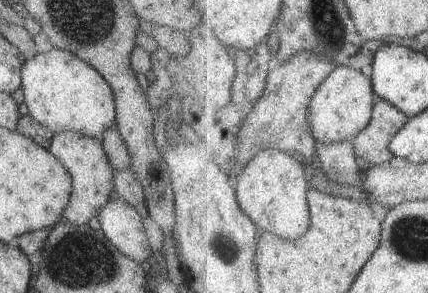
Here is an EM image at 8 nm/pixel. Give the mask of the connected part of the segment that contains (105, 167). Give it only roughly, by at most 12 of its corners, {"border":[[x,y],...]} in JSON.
{"border":[[53,134],[71,177],[62,221],[86,225],[113,189],[98,137]]}

